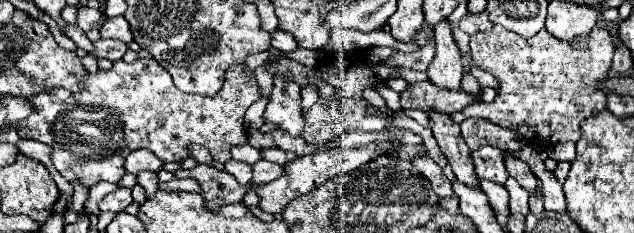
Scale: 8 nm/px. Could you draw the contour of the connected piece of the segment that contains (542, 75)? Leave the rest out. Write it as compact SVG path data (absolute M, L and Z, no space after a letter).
M493 26L489 32L473 34L471 54L473 54L475 66L493 74L499 80L501 88L499 88L499 96L492 103L471 104L462 110L462 113L465 118L485 118L493 124L511 128L517 132L517 136L537 146L553 146L557 142L569 142L569 140L577 142L581 136L581 126L579 126L581 120L607 108L607 96L601 90L597 90L597 80L603 80L607 76L607 70L611 68L613 52L615 52L615 38L607 28L601 28L601 26L595 26L591 30L587 38L587 46L583 46L583 40L573 44L557 40L547 30L541 30L529 40L501 26Z

